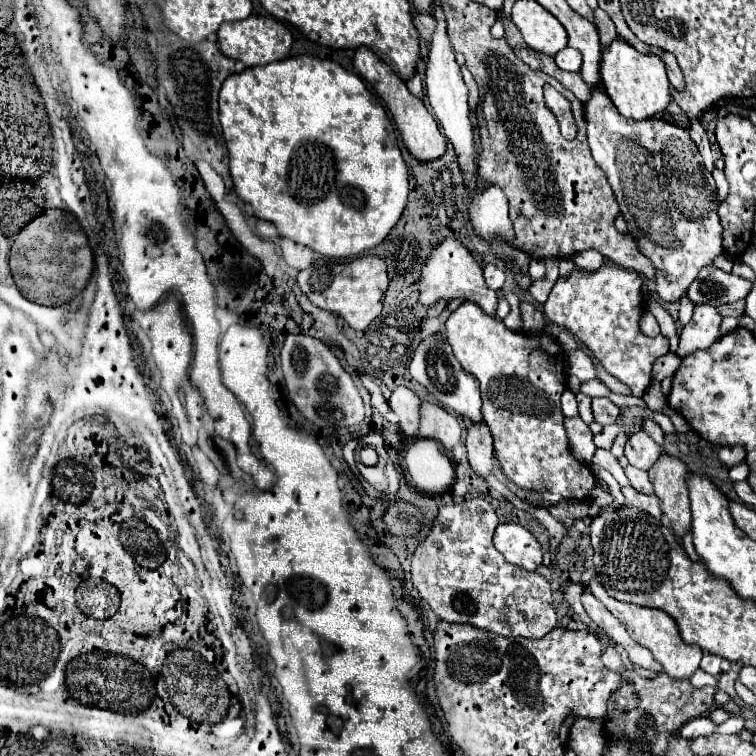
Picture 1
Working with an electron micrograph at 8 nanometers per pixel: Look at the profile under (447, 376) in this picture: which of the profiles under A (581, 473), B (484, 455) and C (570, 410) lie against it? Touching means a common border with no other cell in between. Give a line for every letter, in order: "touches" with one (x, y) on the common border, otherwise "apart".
A: touches (467, 372)
B: touches (473, 420)
C: apart

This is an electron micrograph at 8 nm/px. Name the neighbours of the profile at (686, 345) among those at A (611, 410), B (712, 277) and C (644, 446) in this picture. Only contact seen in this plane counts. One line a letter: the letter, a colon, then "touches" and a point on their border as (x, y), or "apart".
A: apart
B: touches (706, 304)
C: apart

